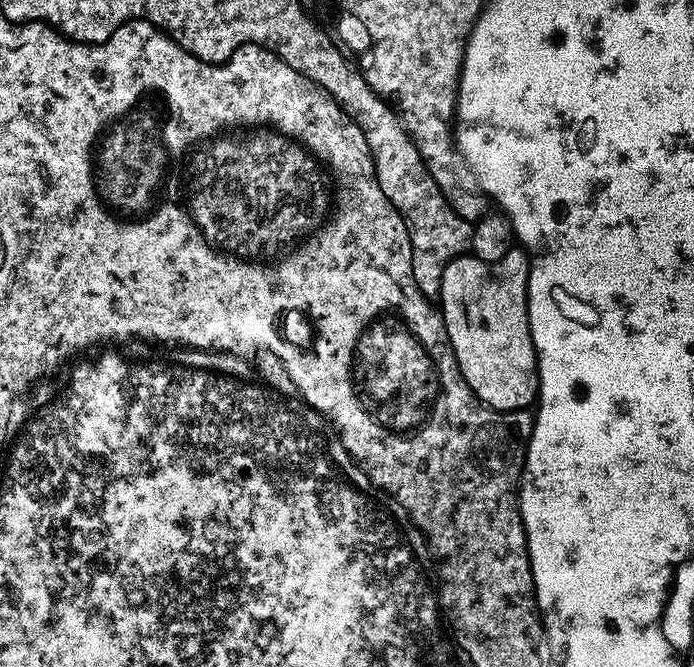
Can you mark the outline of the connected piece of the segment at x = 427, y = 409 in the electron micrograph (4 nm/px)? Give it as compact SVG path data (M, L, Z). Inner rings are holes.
M396 304L372 312L360 324L352 352L348 352L348 392L352 392L356 408L392 440L420 440L432 428L440 400L444 400L444 372L440 372L440 360L432 356L432 348L424 344L424 336L412 328L412 320Z

